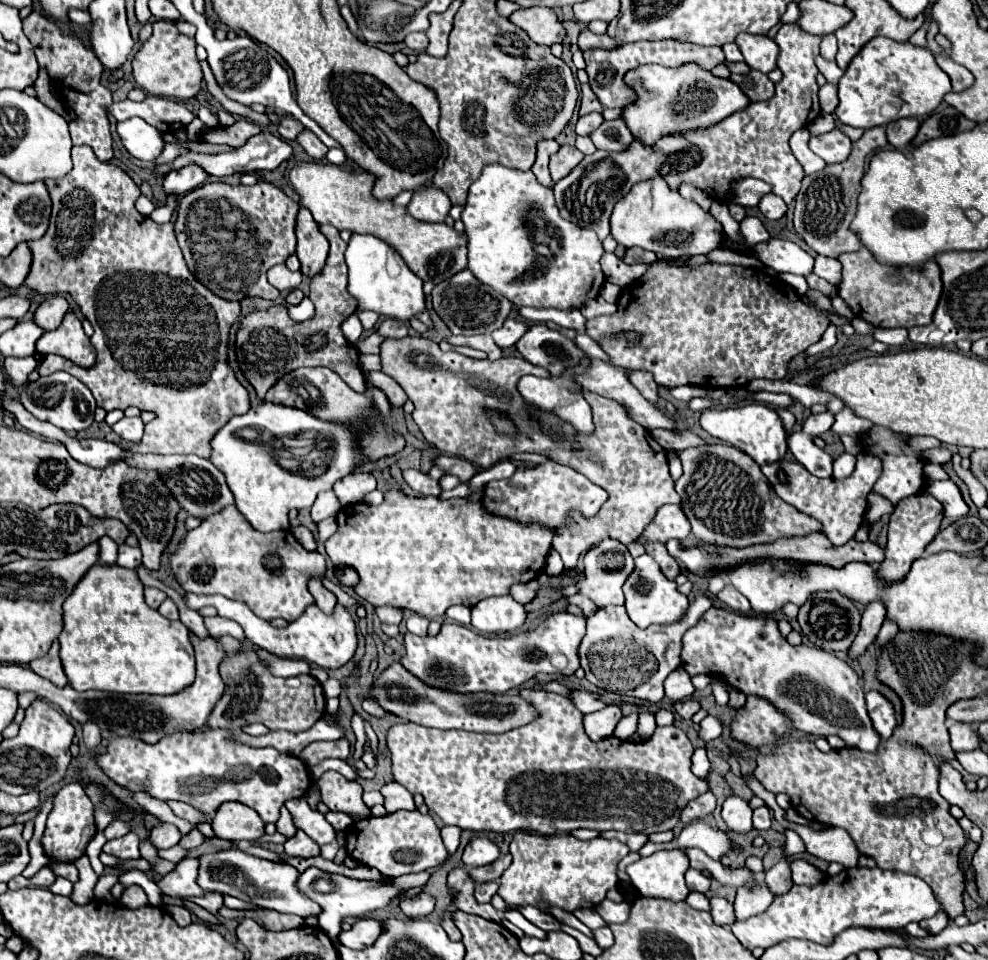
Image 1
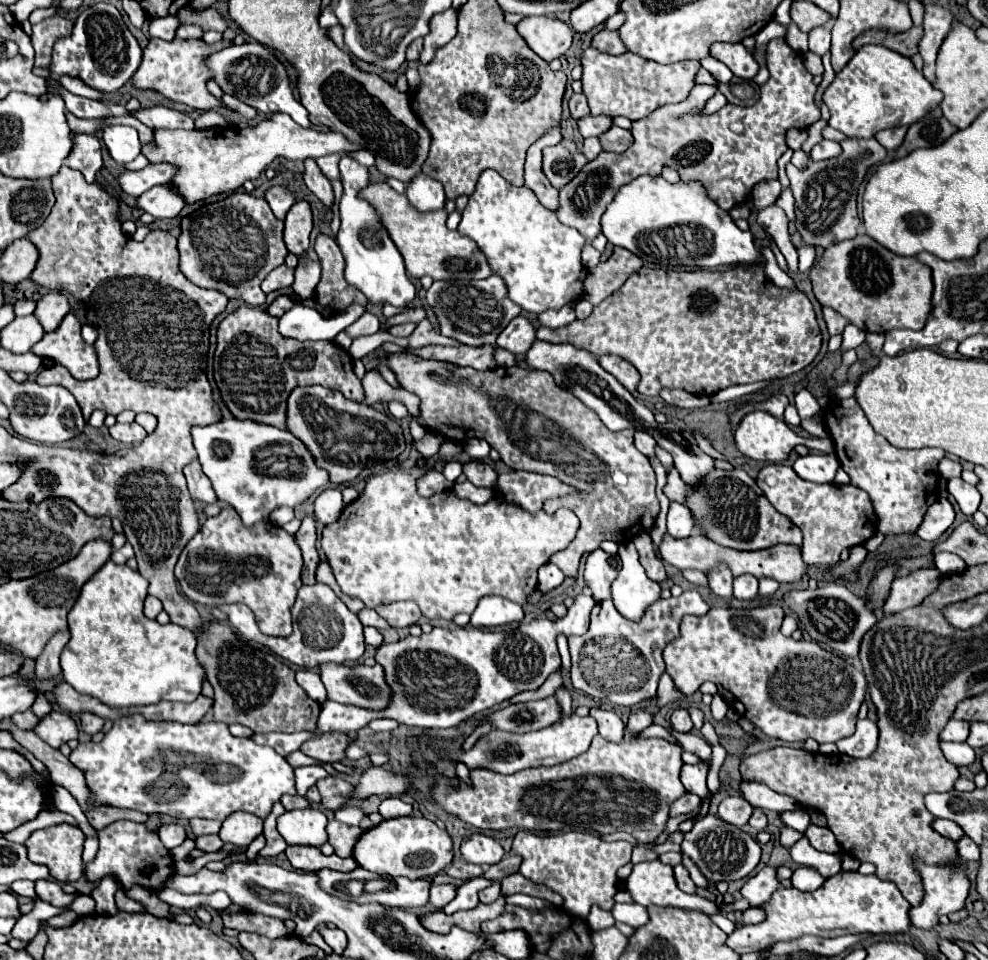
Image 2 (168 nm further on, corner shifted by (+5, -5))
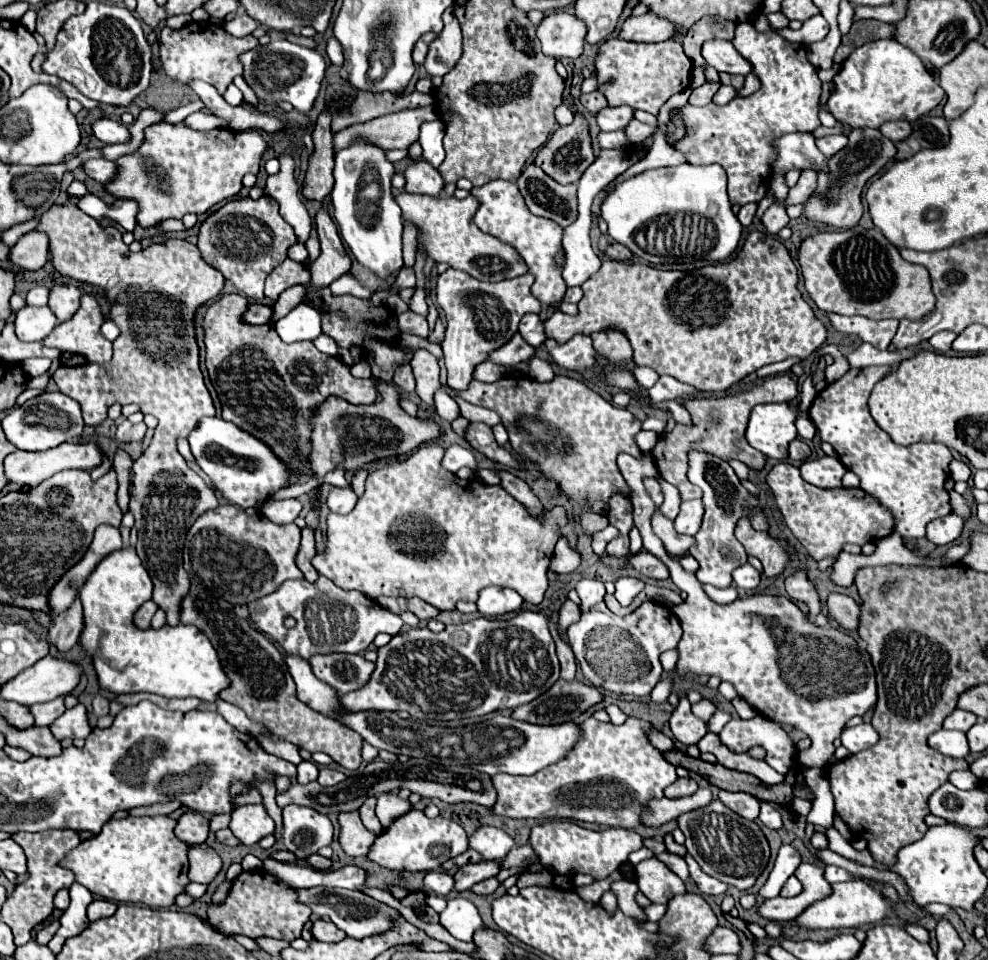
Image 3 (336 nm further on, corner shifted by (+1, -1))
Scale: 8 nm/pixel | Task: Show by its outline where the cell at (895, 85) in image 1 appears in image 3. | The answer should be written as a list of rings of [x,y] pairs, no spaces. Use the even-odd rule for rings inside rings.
[[[896,39],[870,41],[850,53],[834,77],[828,109],[836,121],[854,127],[878,129],[886,121],[916,121],[944,97],[942,87],[926,71],[922,59]]]

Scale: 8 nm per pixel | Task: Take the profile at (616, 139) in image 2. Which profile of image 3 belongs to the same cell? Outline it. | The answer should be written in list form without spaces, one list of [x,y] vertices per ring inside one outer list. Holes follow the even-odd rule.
[[[632,119],[632,123],[626,125],[626,129],[624,129],[630,143],[642,143],[648,135],[652,135],[652,131],[654,131],[652,125],[644,125],[644,123],[636,121],[636,119]]]

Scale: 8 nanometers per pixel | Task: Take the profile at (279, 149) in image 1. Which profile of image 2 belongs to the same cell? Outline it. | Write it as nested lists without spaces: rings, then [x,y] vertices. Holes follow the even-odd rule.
[[[156,163],[156,165],[146,165],[140,171],[124,171],[118,177],[118,185],[126,195],[138,197],[156,185],[168,183],[168,179],[172,177],[172,167],[174,165],[168,163]]]

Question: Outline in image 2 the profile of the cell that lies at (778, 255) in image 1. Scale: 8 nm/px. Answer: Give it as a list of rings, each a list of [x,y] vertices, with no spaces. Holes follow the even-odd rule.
[[[638,177],[620,187],[602,215],[602,233],[608,243],[638,255],[648,267],[676,269],[756,263],[758,249],[750,231],[740,231],[730,213],[720,209],[706,193],[702,181],[668,183],[664,177]]]

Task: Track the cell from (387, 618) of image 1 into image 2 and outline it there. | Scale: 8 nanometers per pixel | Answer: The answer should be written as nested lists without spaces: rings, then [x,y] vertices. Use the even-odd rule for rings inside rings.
[[[402,601],[402,603],[390,603],[390,605],[380,605],[376,607],[376,613],[388,621],[390,627],[410,627],[416,625],[422,619],[422,611],[416,603],[412,601]]]

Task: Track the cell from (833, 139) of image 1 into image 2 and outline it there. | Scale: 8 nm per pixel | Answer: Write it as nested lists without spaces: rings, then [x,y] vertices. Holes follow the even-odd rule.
[[[822,139],[820,143],[814,145],[812,149],[812,155],[814,159],[812,161],[824,161],[824,159],[832,159],[832,157],[838,157],[842,153],[842,147],[840,143],[834,143],[834,141],[826,141]]]

